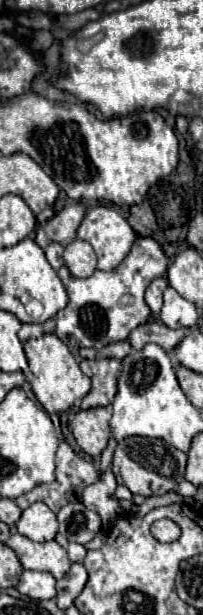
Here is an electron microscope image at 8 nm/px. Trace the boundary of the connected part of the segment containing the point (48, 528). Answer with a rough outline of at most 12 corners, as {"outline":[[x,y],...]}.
{"outline":[[43,502],[23,510],[17,532],[33,542],[53,540],[55,512]]}

